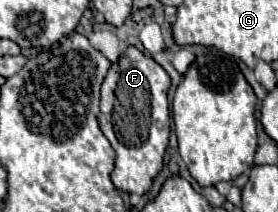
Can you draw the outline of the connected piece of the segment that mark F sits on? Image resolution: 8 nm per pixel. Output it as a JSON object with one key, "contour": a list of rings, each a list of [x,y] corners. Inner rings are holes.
{"contour":[[[128,47],[126,53],[116,63],[112,63],[102,83],[98,125],[116,151],[112,183],[118,191],[144,195],[150,191],[156,175],[162,171],[164,151],[168,147],[170,135],[168,89],[168,73],[152,57],[146,57],[136,47]]]}

